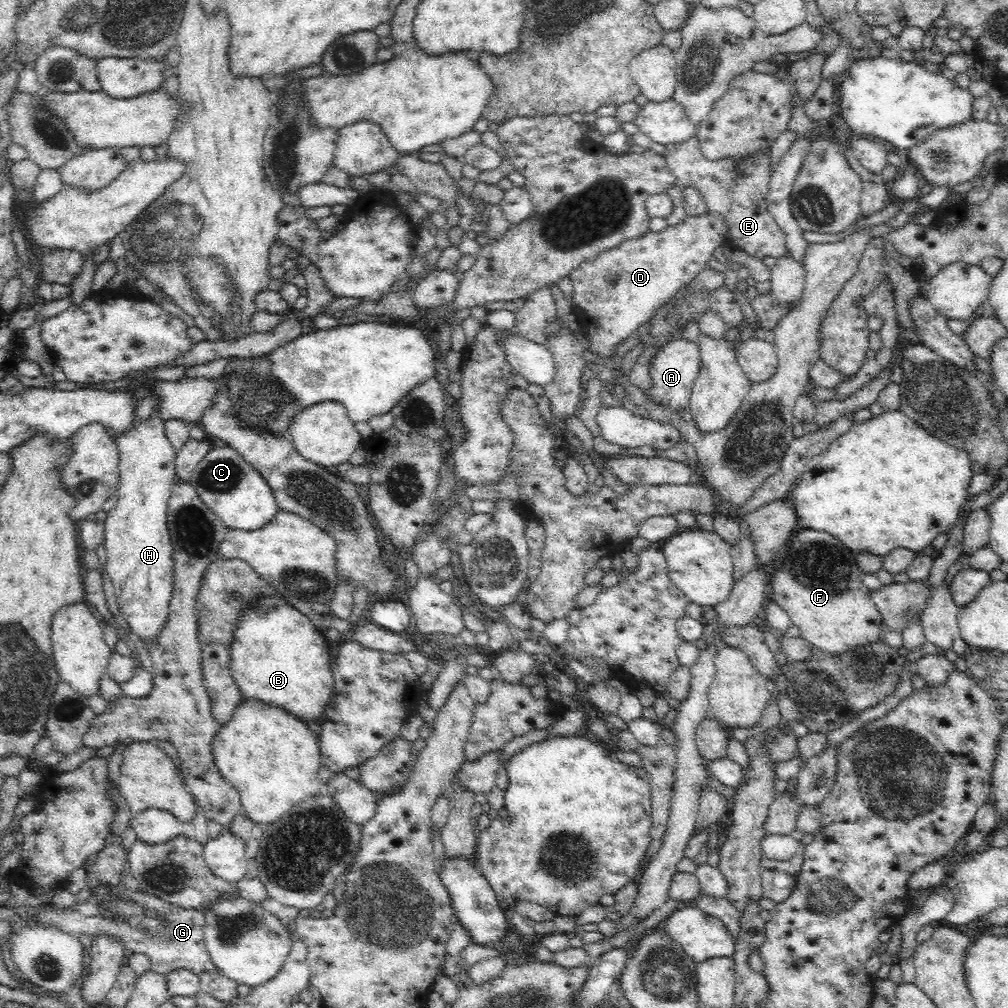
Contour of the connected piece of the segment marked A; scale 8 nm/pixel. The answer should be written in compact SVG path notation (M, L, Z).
M674 336L666 344L662 344L658 351L655 352L649 364L649 376L651 384L649 388L642 389L648 403L656 403L666 407L672 413L682 412L689 408L689 400L693 389L694 380L700 368L700 353L698 346L692 341Z

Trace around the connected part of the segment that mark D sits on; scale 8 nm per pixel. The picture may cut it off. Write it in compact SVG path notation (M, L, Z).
M704 213L700 216L687 216L677 225L670 225L662 232L646 231L636 239L623 240L614 248L606 248L588 261L581 263L568 274L571 280L573 306L579 320L580 328L588 341L588 351L596 356L611 358L618 346L628 339L634 330L650 322L655 312L670 302L680 290L708 266L714 249L728 243L726 221L718 215Z

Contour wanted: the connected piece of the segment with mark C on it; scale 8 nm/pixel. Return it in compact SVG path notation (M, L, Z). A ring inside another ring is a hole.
M228 446L210 449L208 455L199 462L189 482L204 504L219 516L228 529L254 532L272 522L273 516L279 512L272 490L262 476Z

